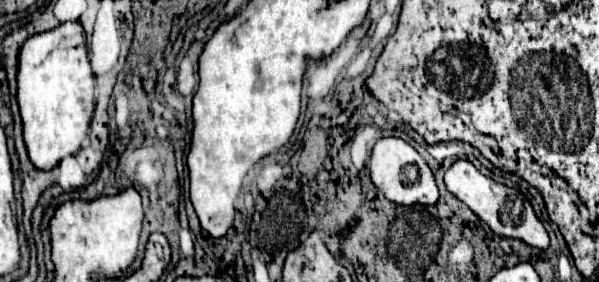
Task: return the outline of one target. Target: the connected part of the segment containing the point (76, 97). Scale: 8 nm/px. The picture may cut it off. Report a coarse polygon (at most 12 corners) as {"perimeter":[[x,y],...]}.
{"perimeter":[[81,23],[19,49],[17,103],[35,167],[75,155],[95,75]]}

